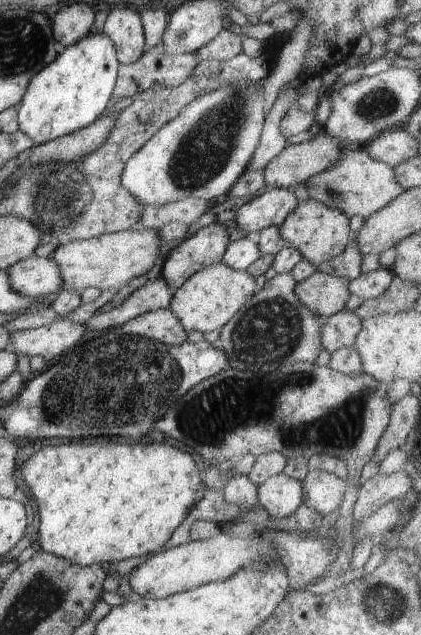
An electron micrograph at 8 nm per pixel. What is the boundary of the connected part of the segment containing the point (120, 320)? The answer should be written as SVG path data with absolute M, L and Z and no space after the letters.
M157 274L144 286L134 290L120 306L116 306L110 312L94 314L92 318L84 323L89 331L96 330L98 333L112 328L122 327L132 318L142 314L169 308L175 289L168 286L168 282Z

